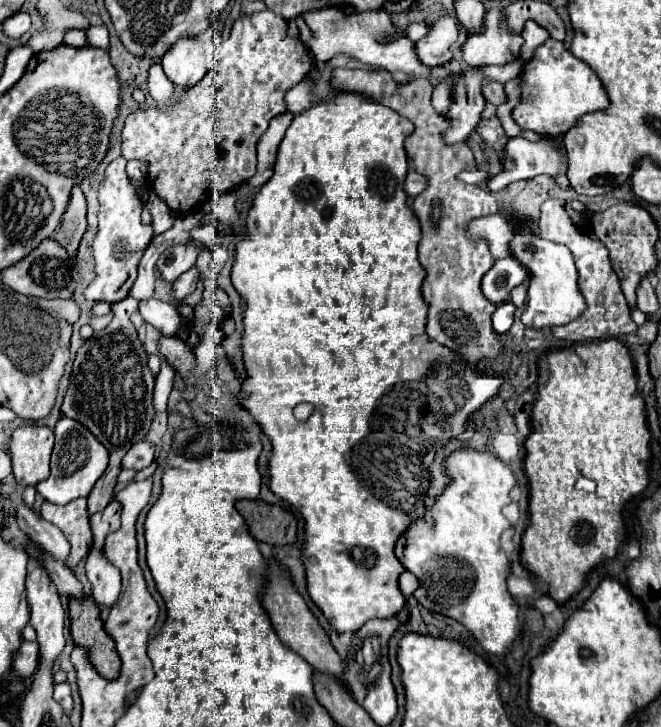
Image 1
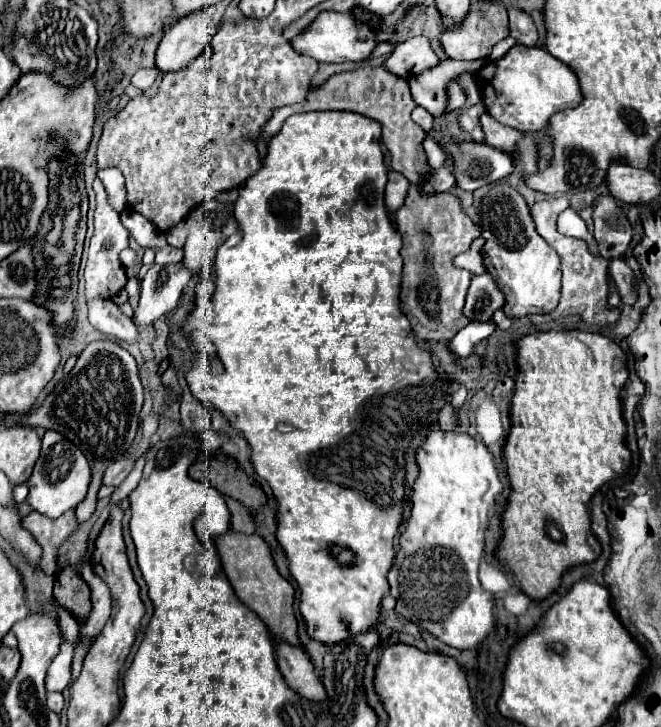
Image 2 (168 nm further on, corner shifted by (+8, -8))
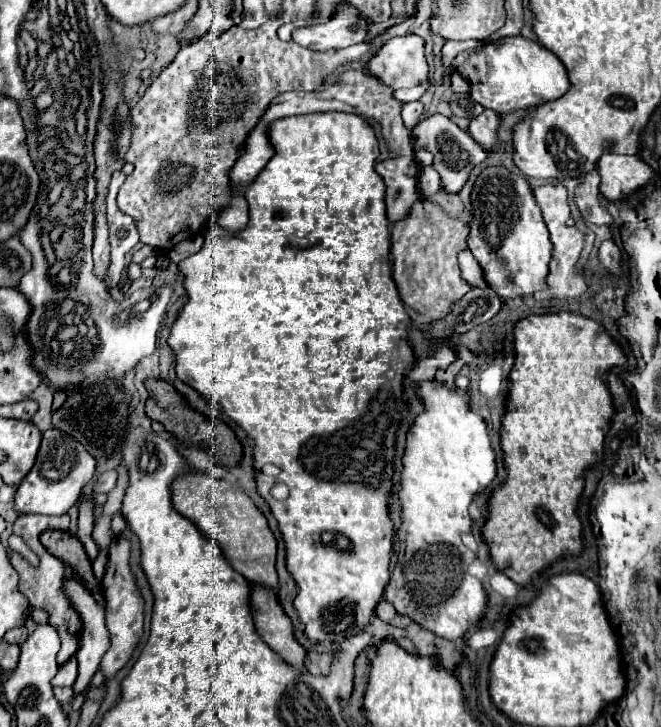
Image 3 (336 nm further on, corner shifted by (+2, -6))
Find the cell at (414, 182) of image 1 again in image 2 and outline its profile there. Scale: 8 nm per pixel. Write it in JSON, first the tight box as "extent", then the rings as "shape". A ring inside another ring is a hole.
{"extent":[385,170,409,212],"shape":[[[389,170],[389,180],[385,186],[385,208],[389,212],[399,210],[407,196],[407,190],[409,190],[409,180],[401,172]]]}

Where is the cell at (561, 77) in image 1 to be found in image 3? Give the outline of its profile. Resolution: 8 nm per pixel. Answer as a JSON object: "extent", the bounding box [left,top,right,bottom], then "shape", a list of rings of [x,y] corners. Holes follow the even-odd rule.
{"extent":[453,36,571,114],"shape":[[[523,36],[501,38],[487,42],[477,52],[459,54],[453,62],[455,70],[471,84],[471,96],[483,108],[491,108],[497,114],[511,114],[515,110],[531,110],[549,100],[561,98],[571,90],[571,82],[563,62],[545,46],[527,40]]]}

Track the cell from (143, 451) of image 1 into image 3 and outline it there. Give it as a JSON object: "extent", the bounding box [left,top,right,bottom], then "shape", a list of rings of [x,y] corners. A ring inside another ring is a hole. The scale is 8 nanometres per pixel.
{"extent":[93,470,117,494],"shape":[[[107,470],[99,476],[99,480],[95,480],[93,484],[93,492],[99,494],[99,492],[111,492],[117,484],[117,472],[115,470]]]}

